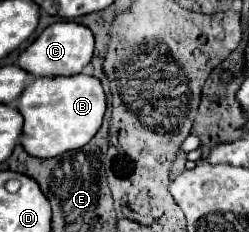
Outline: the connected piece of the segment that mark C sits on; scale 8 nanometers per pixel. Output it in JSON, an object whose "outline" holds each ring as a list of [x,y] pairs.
{"outline":[[[55,22],[47,26],[33,44],[29,44],[17,58],[17,66],[27,70],[33,76],[71,76],[83,72],[91,62],[95,52],[93,32],[77,22]]]}

